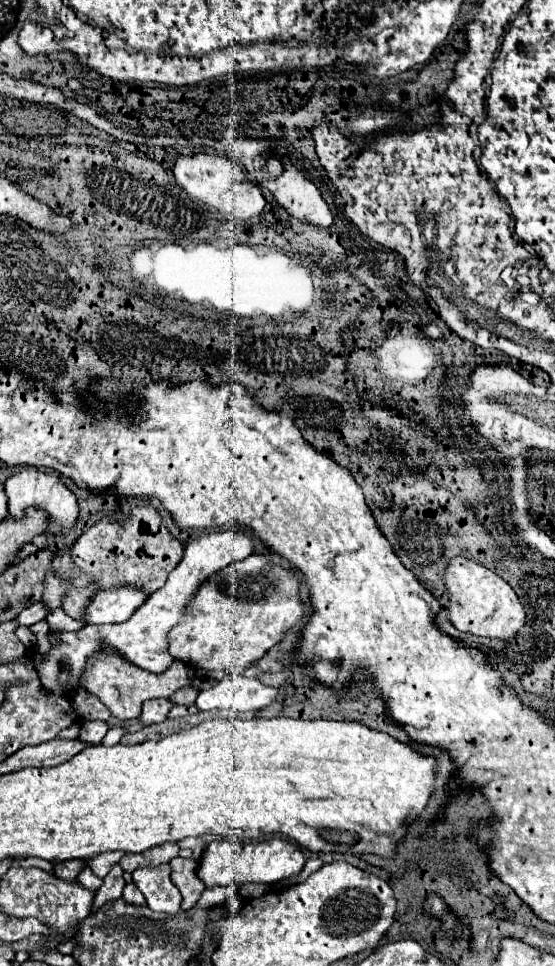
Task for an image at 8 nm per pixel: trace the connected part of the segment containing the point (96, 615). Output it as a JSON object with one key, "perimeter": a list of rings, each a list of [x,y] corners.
{"perimeter":[[[125,586],[119,590],[107,590],[107,592],[97,592],[93,600],[85,606],[83,612],[83,622],[85,624],[117,624],[125,622],[135,610],[137,604],[143,604],[147,594]]]}

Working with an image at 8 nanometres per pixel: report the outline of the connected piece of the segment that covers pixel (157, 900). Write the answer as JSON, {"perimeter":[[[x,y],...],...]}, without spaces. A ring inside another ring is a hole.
{"perimeter":[[[161,864],[155,868],[139,868],[133,872],[133,882],[143,892],[147,906],[153,912],[177,916],[179,912],[177,886],[171,882],[169,874],[171,874],[169,864]]]}

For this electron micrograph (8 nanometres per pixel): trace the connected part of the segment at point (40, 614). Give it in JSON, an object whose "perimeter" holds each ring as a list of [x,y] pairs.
{"perimeter":[[[42,602],[28,606],[17,617],[19,625],[30,627],[31,625],[45,619],[47,612]]]}

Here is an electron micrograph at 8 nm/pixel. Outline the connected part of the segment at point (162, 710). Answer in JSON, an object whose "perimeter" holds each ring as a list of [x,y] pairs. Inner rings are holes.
{"perimeter":[[[147,700],[143,704],[143,712],[139,716],[139,722],[143,726],[151,726],[151,724],[159,724],[167,720],[167,714],[171,710],[171,700]]]}

